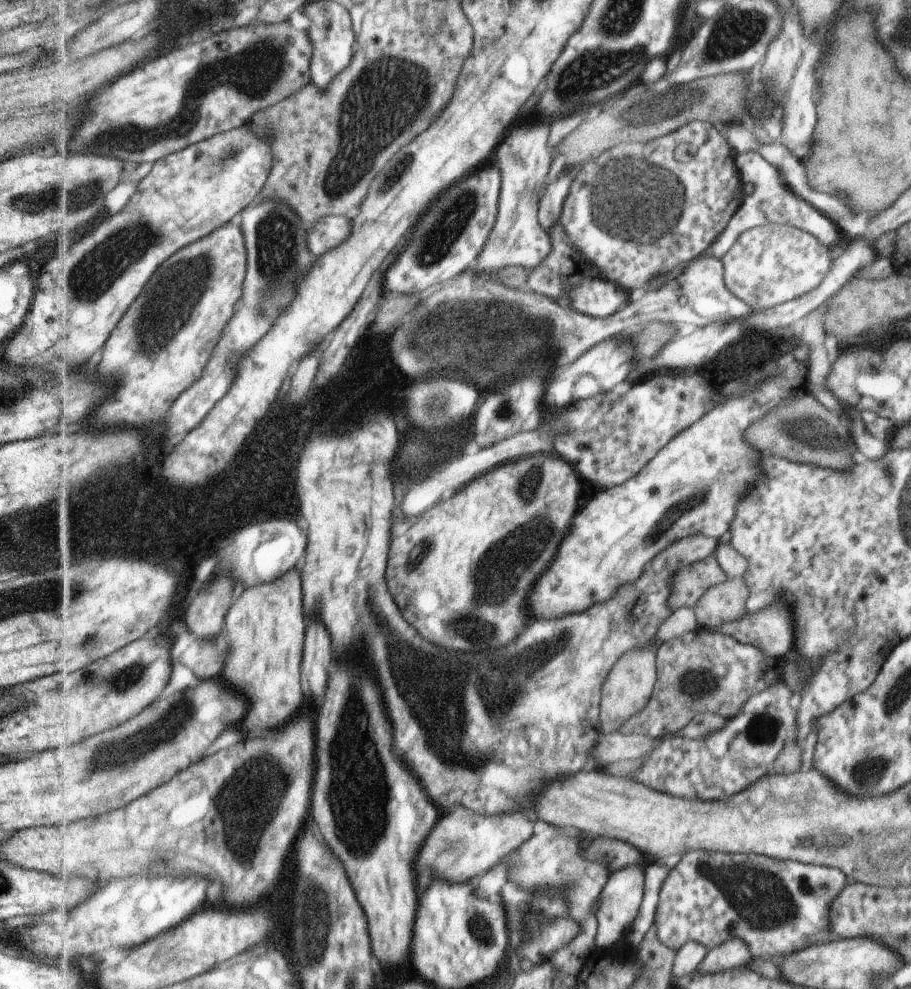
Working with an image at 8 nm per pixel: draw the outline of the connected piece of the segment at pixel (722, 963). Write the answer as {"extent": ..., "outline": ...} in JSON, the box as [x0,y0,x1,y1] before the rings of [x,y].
{"extent":[697,939,751,973],"outline":[[[729,939],[711,949],[697,971],[700,973],[723,972],[730,968],[749,965],[751,958],[751,951],[745,942],[741,939]]]}

